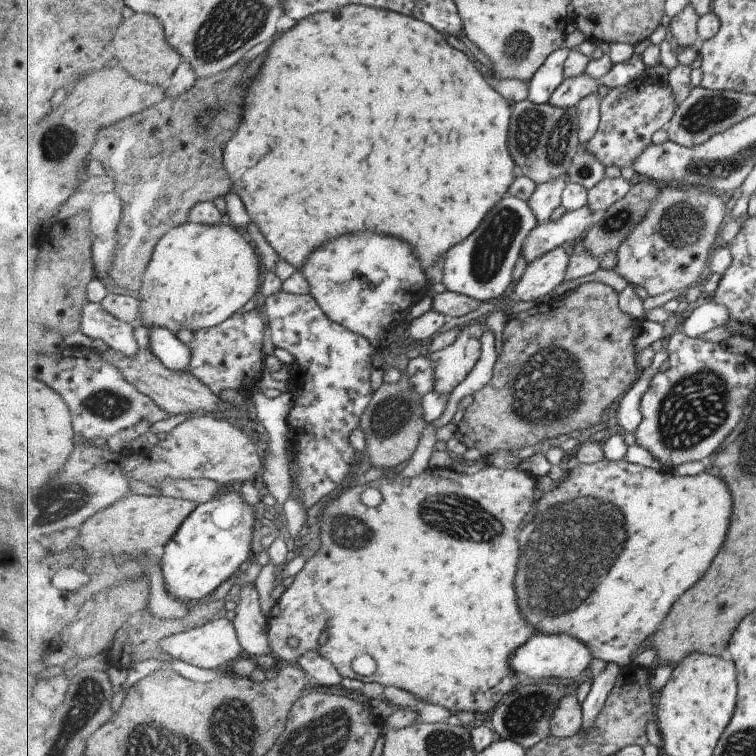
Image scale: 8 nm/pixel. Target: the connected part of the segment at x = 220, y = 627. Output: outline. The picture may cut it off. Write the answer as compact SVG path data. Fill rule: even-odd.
M225 617L209 621L204 626L177 633L175 636L169 636L161 644L163 644L163 650L169 652L169 656L173 656L173 658L182 660L187 664L205 668L205 670L225 667L237 659L242 658L242 656L246 656L241 646L240 637L237 634L234 621L227 620Z

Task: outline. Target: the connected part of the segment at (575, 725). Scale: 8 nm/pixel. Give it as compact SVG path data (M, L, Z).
M574 688L561 700L559 708L551 720L551 735L557 738L569 738L579 734L583 726L583 706L577 701Z

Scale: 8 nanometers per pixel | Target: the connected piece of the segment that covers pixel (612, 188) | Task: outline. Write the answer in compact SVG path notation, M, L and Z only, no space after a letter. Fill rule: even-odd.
M623 176L618 178L603 178L589 193L588 208L593 210L593 216L603 216L611 206L623 200L632 184L627 182Z

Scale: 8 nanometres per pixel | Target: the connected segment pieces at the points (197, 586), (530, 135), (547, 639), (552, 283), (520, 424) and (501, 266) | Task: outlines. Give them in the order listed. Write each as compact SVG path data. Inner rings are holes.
M229 487L217 498L198 504L195 512L188 516L183 526L177 531L171 542L164 546L164 554L161 559L161 567L164 576L165 590L169 596L177 600L192 603L193 600L201 600L214 590L217 590L227 578L252 560L253 536L255 528L260 519L261 504L257 507L251 506L245 496L235 487Z
M527 98L514 105L509 148L519 173L530 177L537 186L565 175L579 150L578 110L555 108L550 102L535 104Z
M535 634L531 636L524 646L517 648L513 658L509 660L511 668L518 677L540 679L573 680L581 672L585 672L593 662L593 652L589 652L589 646L579 642L579 638L567 636L567 634Z
M571 245L555 248L553 252L541 256L533 264L528 264L526 271L513 290L512 300L533 302L539 296L552 292L567 280L567 268L571 262Z
M593 281L585 282L566 294L555 296L546 303L541 302L509 317L501 332L503 346L499 358L497 358L495 376L483 390L474 394L473 402L465 409L464 416L458 424L457 438L460 442L467 449L476 448L482 453L482 456L487 457L495 454L495 452L501 452L501 450L519 450L519 448L525 448L525 446L533 446L533 444L539 444L539 442L545 442L545 440L551 440L551 438L559 438L563 434L571 434L575 430L585 430L585 428L599 424L603 412L632 388L642 372L638 365L637 346L635 346L636 338L642 332L641 323L617 307L617 293L608 284Z
M511 194L505 195L469 238L455 244L447 252L442 277L447 291L486 302L501 299L501 294L513 282L515 266L523 253L523 246L537 225L537 218L529 208L528 201Z

